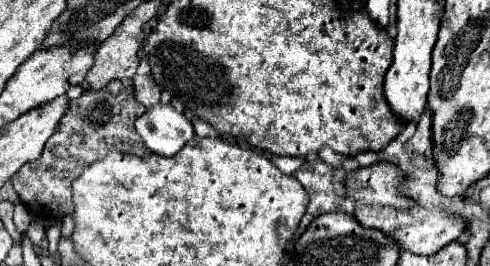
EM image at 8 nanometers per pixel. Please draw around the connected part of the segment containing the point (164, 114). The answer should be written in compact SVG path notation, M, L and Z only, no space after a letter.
M157 104L137 118L135 128L145 146L159 156L177 154L187 140L195 136L191 120L177 112L171 104Z

